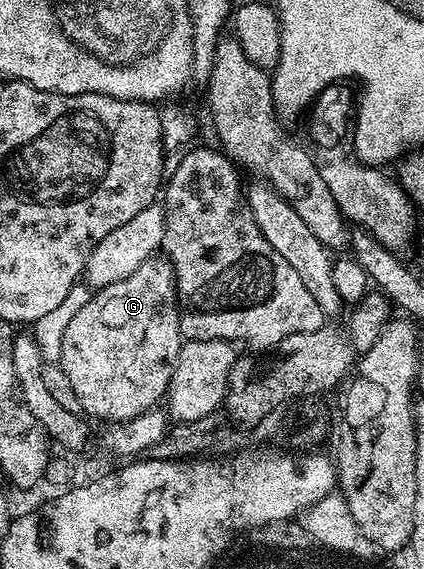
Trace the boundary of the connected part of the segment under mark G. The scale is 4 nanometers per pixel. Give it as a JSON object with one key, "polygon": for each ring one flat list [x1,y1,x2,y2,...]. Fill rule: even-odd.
{"polygon":[[153,256,144,260,132,276,99,289,88,304,68,320,57,365,68,378,83,415,121,424,146,410,155,409,161,398,163,401,183,341,173,265,165,257]]}

